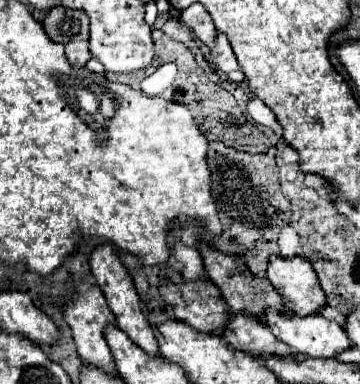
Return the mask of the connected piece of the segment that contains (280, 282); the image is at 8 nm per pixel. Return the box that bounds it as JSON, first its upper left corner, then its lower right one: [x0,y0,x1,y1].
[266,255,326,315]

